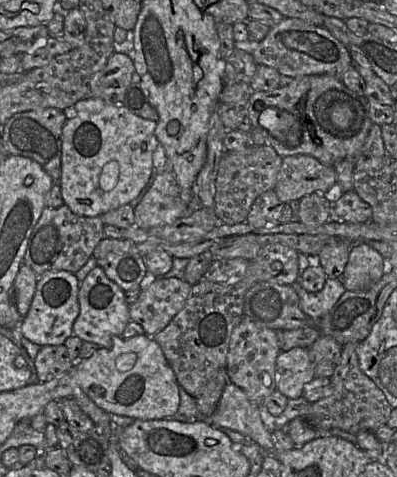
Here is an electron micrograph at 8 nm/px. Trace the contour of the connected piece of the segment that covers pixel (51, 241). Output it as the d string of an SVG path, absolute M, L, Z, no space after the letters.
M67 205L58 208L45 207L27 242L23 262L39 277L50 271L76 273L92 257L93 251L104 238L101 217L74 214Z

